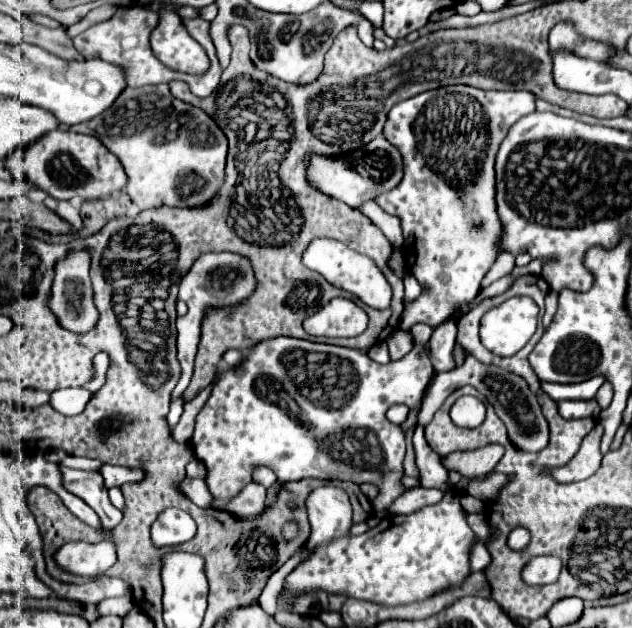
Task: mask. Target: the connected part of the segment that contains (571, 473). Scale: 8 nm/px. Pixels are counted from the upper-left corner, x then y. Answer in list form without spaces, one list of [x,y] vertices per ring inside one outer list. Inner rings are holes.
[[[596,422],[590,434],[582,440],[580,450],[574,454],[572,460],[560,468],[546,468],[546,472],[556,482],[580,482],[590,478],[600,468],[600,462],[602,462],[602,452],[600,452],[602,432],[604,432],[602,424]]]

